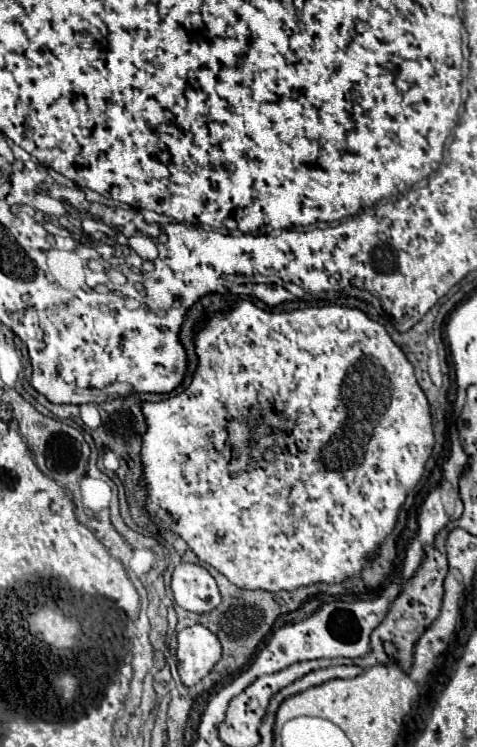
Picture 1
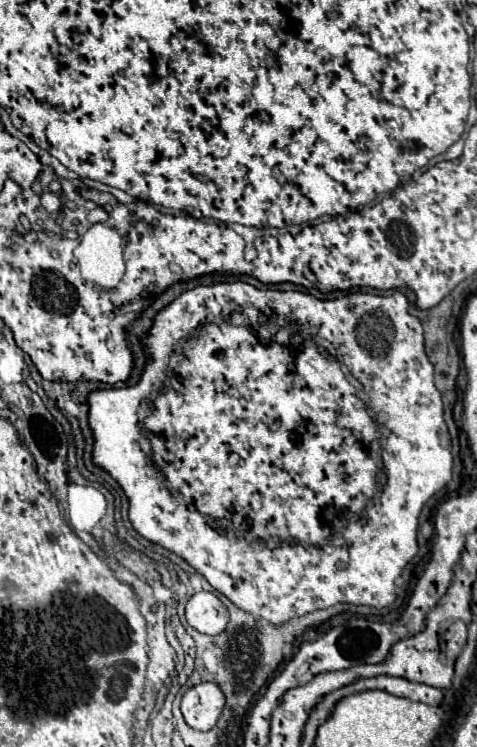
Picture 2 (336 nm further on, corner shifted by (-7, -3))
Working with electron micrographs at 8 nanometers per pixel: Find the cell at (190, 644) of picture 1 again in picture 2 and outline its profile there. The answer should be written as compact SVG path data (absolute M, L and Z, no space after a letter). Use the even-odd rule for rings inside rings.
M200 683L182 697L184 721L196 731L210 731L224 709L224 701L224 693L218 685Z

